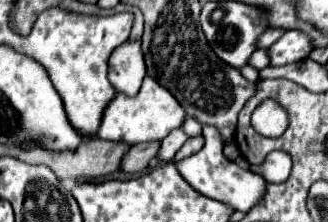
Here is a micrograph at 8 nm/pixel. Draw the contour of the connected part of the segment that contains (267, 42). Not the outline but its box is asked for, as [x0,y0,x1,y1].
[257,28,285,48]

